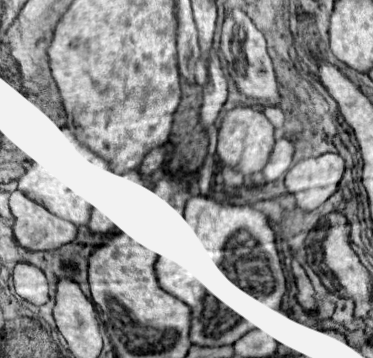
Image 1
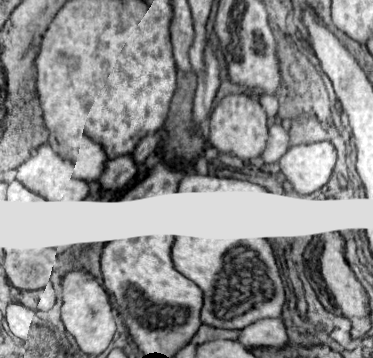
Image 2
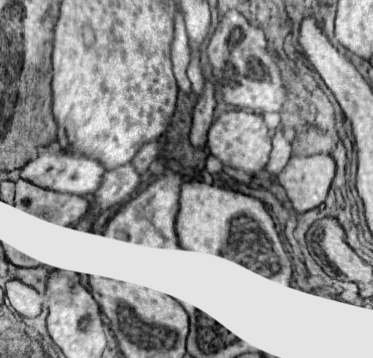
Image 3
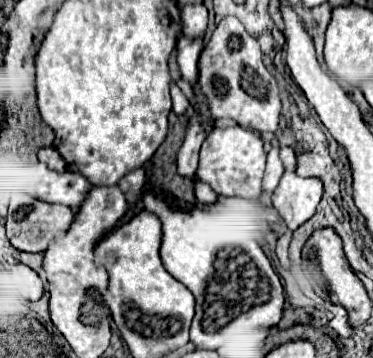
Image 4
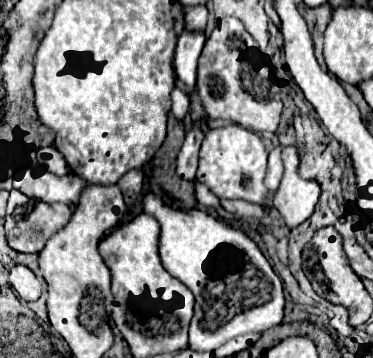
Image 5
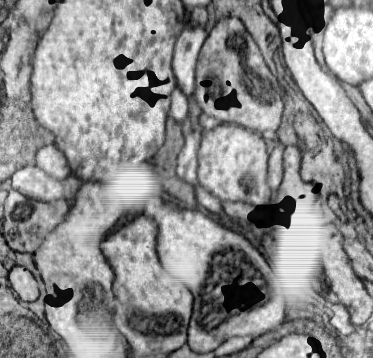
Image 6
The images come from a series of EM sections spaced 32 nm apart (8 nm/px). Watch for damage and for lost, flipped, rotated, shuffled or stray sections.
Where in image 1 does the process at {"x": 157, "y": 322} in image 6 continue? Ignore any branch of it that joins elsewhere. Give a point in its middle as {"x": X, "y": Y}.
{"x": 149, "y": 329}

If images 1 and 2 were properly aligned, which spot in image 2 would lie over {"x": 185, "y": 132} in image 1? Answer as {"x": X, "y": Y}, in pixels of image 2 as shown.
{"x": 180, "y": 118}

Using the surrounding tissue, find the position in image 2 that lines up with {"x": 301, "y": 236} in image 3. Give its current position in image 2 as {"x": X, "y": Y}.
{"x": 299, "y": 257}

